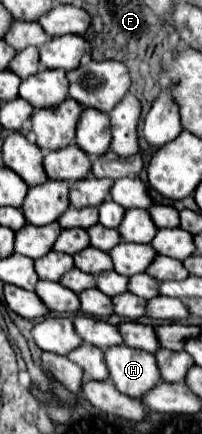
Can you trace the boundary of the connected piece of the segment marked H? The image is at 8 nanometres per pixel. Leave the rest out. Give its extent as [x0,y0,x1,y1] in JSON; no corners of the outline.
[105,344,161,398]

